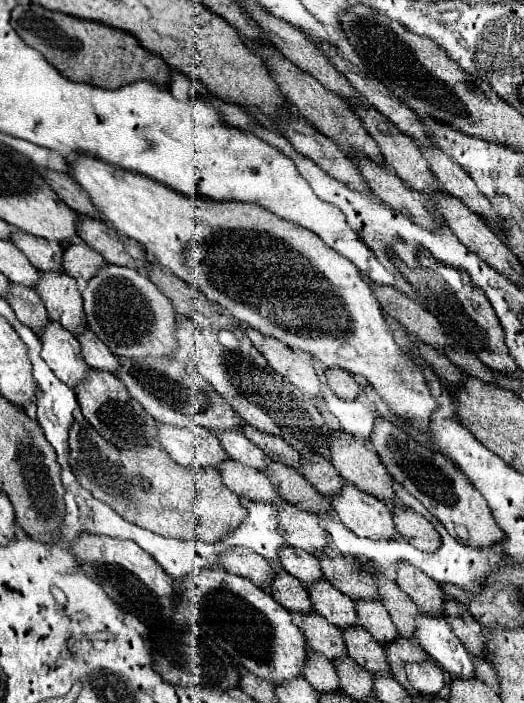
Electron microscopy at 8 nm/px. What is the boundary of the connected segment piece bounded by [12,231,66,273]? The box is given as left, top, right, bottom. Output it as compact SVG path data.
M22 231L16 233L16 241L12 241L36 269L44 271L56 271L56 273L66 273L62 267L62 253L64 247L60 243L50 243L40 237L26 235Z

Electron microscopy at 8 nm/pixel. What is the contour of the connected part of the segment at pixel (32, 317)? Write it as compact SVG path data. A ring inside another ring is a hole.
M12 283L12 289L8 291L6 301L14 309L16 317L26 327L30 327L36 335L40 335L44 331L44 325L48 325L50 317L48 317L48 311L46 311L40 295L34 289Z

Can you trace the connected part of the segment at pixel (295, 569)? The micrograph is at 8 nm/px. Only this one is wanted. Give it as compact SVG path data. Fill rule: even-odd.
M292 547L280 549L280 561L282 561L284 569L292 577L296 577L300 583L304 583L306 587L324 579L322 569L320 569L320 561L314 555L304 553L302 549L292 549Z

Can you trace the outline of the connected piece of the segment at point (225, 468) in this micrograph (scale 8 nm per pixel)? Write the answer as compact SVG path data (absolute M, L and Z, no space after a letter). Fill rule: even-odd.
M224 461L224 465L220 465L220 475L224 485L234 491L238 497L244 499L252 499L252 501L260 501L260 503L280 503L280 495L274 491L274 485L270 483L270 479L248 467L248 465L240 465L236 461Z

